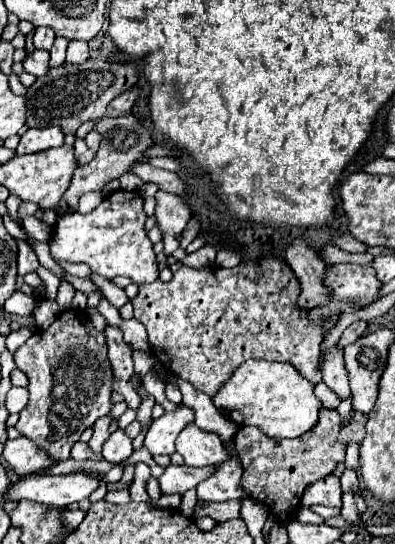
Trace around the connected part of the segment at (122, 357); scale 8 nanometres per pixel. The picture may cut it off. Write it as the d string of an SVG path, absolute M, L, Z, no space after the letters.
M108 326L104 334L106 334L106 344L108 344L108 360L114 370L112 390L124 396L124 400L128 402L128 408L136 410L140 404L140 396L136 394L132 386L132 376L134 376L132 348L124 342L122 332L118 328Z

